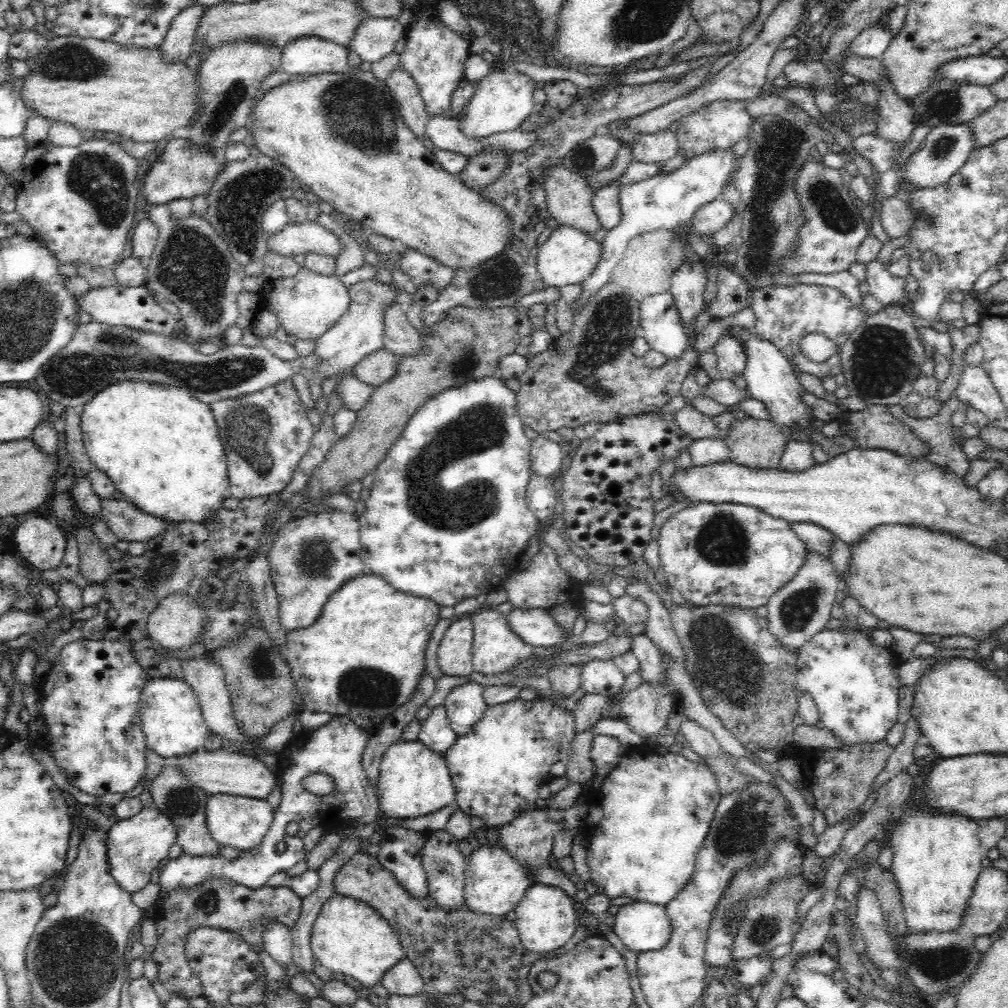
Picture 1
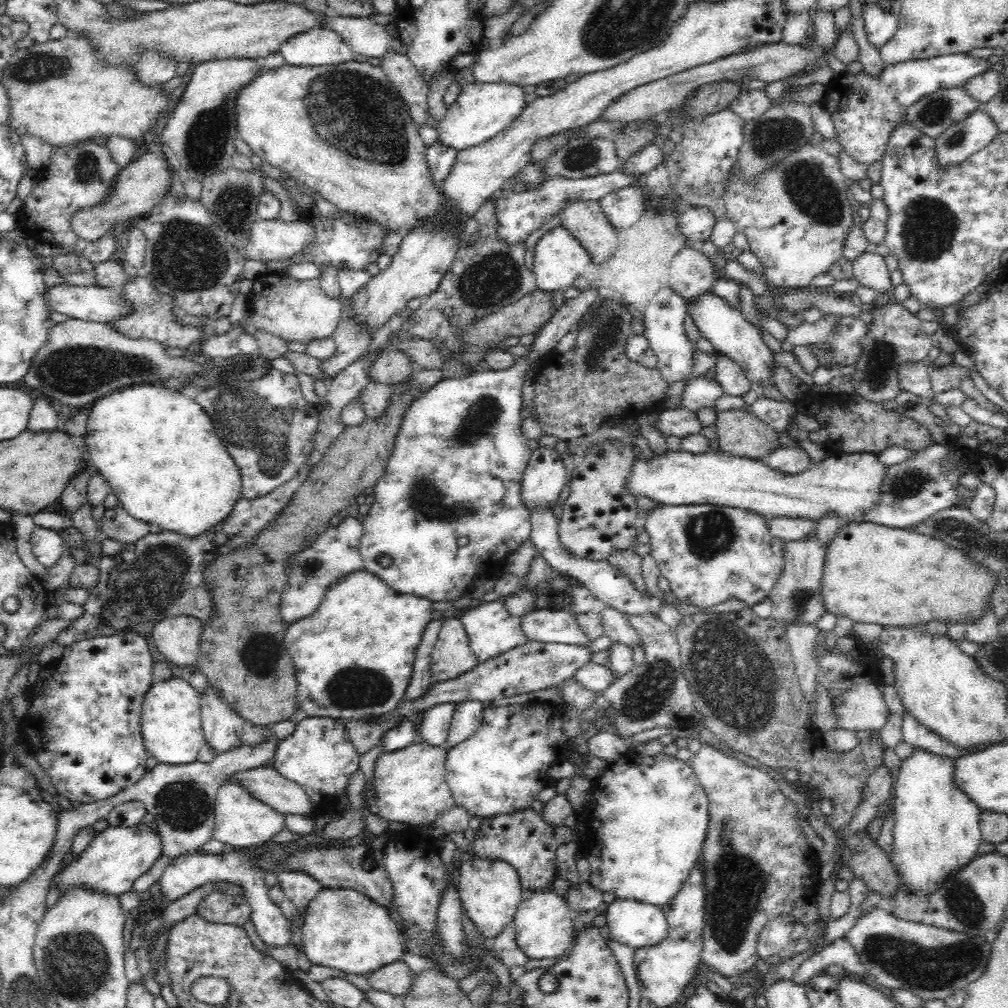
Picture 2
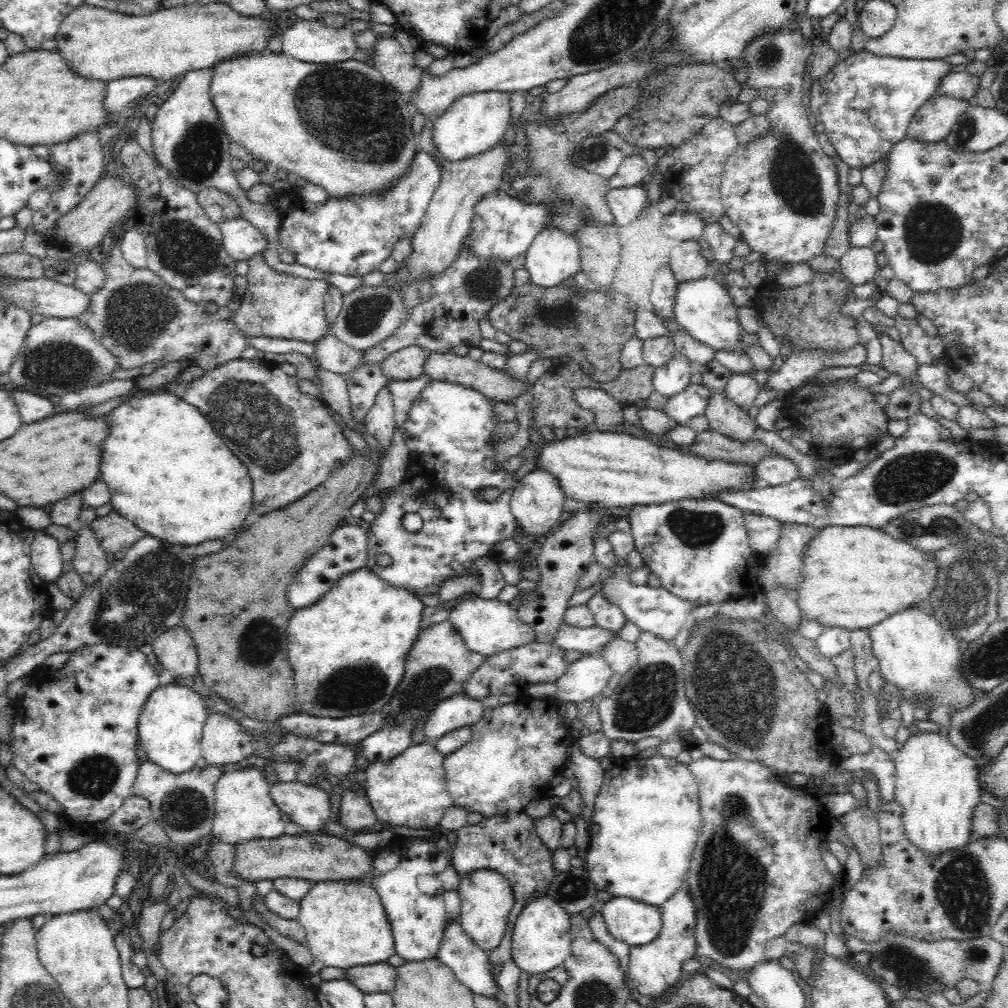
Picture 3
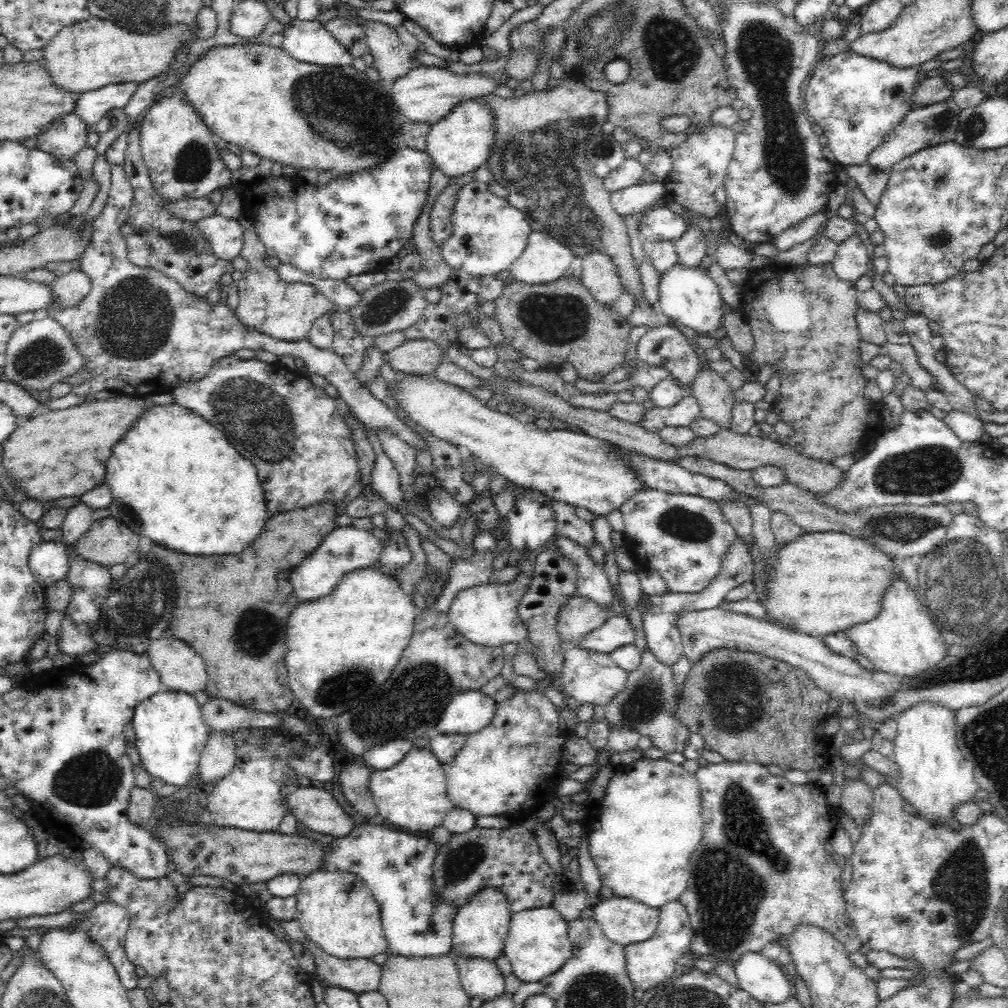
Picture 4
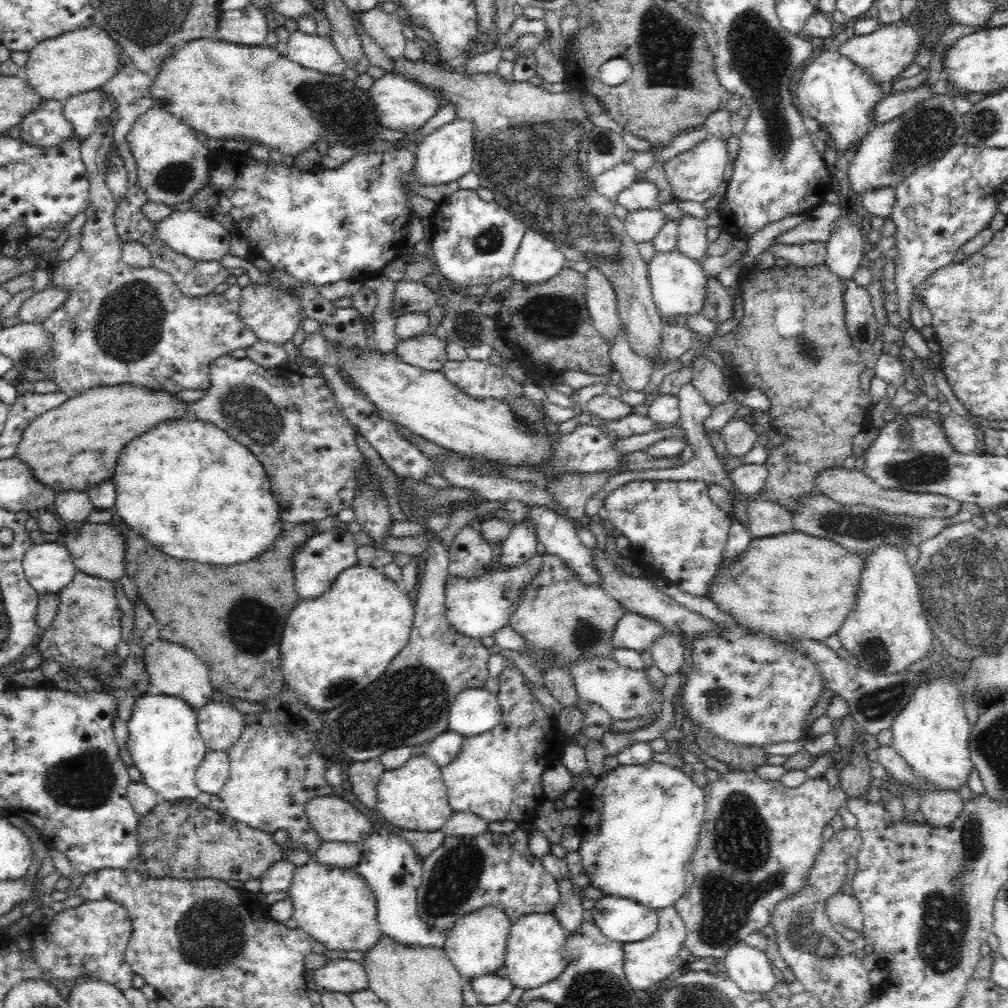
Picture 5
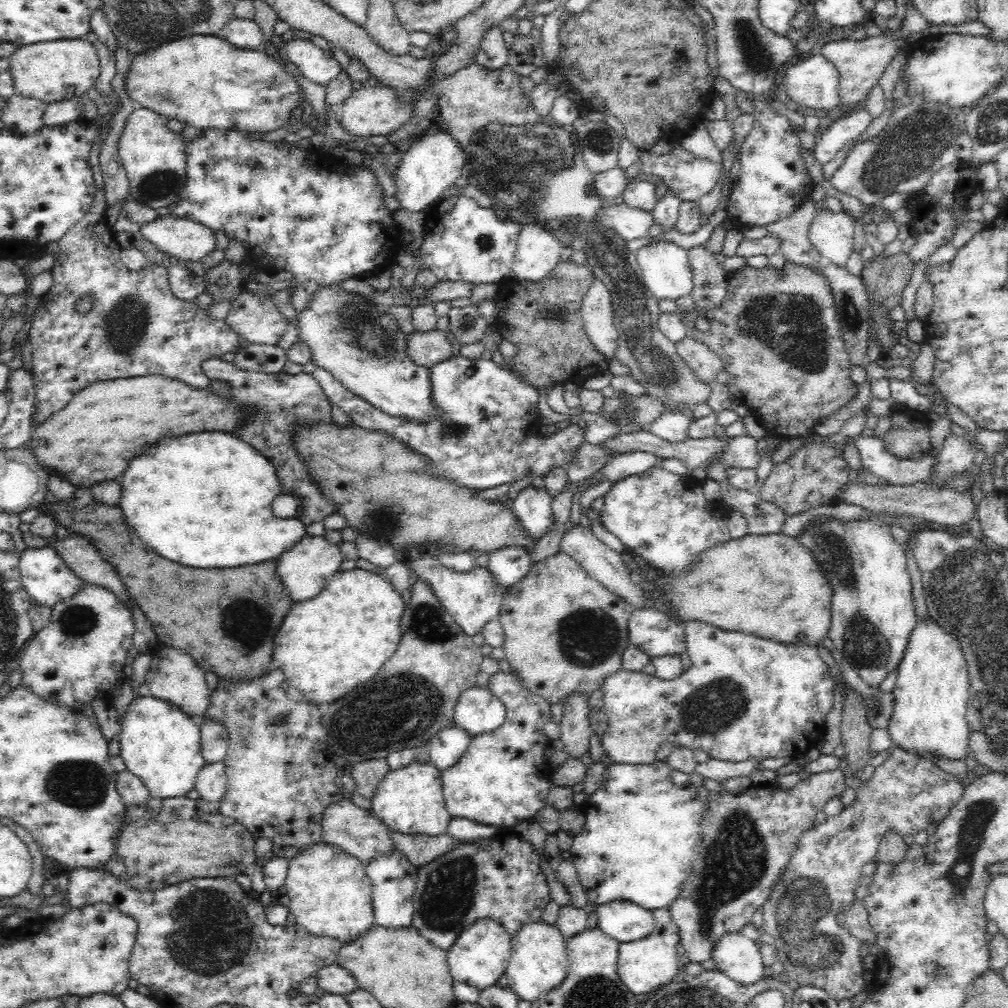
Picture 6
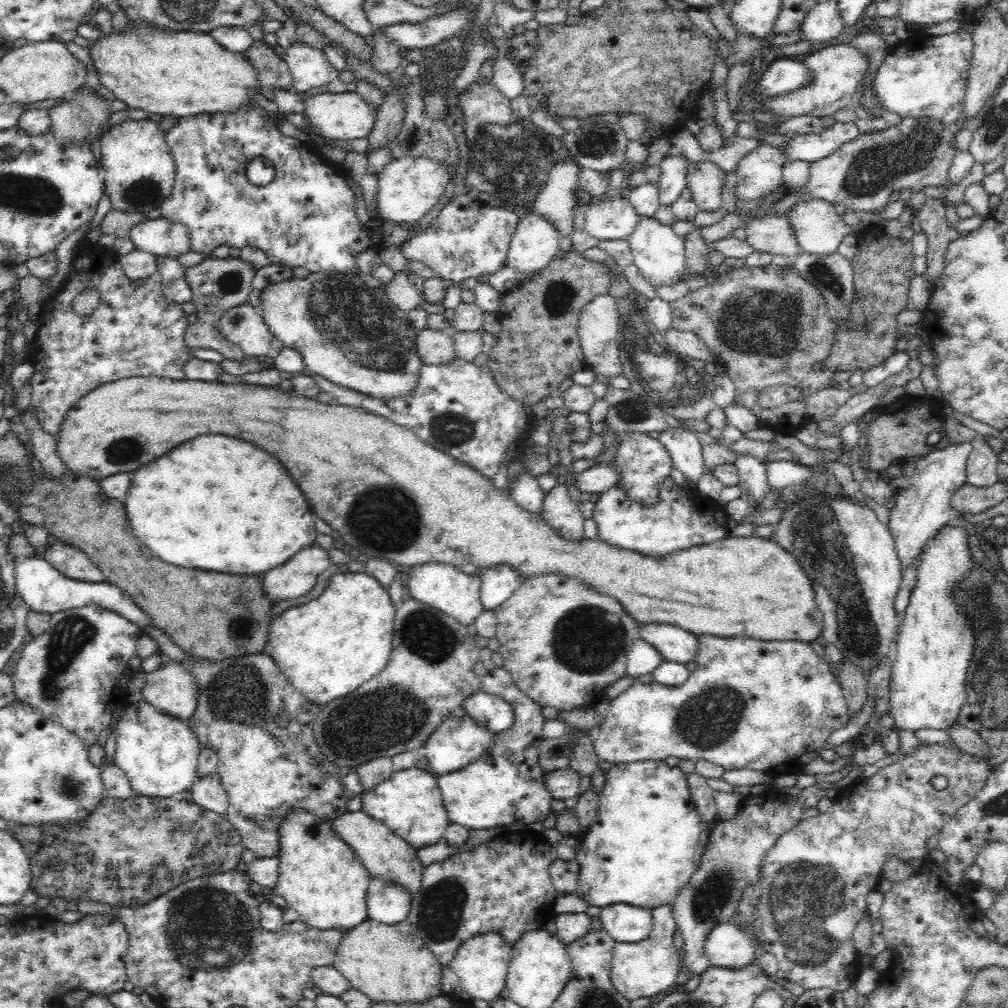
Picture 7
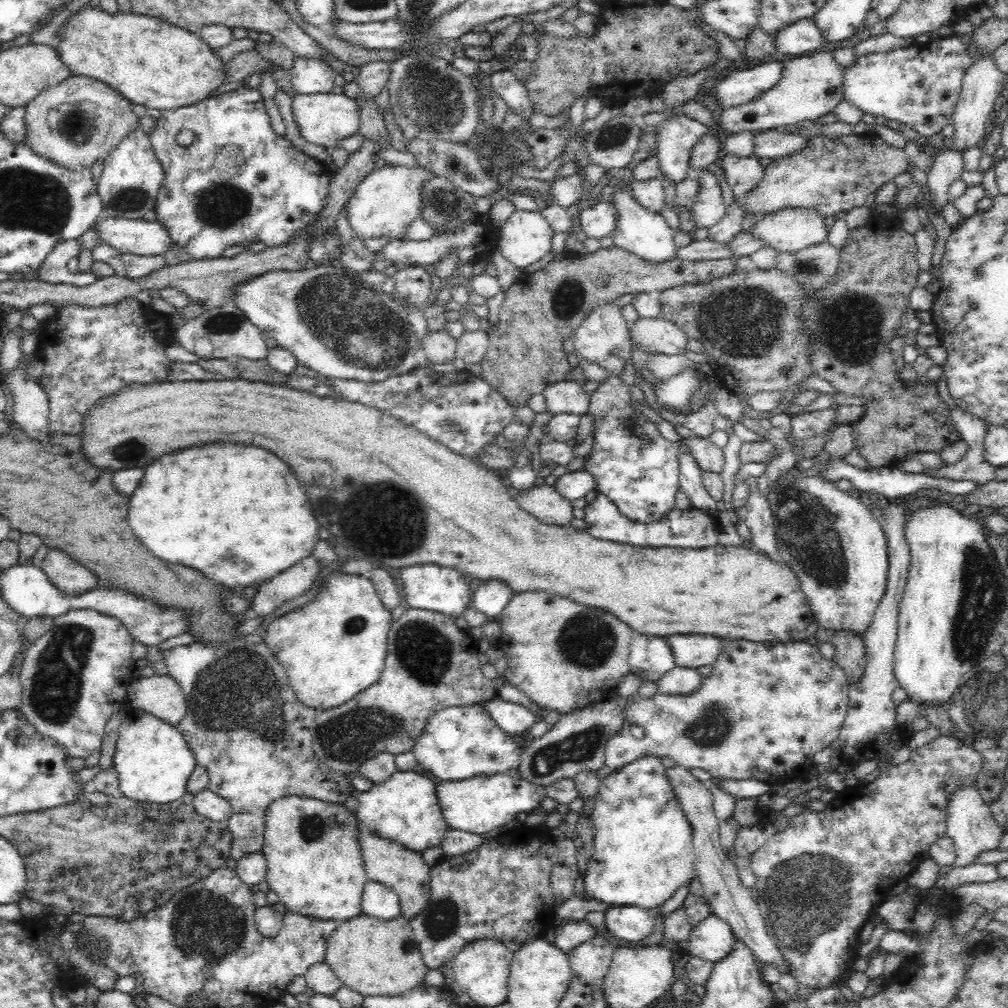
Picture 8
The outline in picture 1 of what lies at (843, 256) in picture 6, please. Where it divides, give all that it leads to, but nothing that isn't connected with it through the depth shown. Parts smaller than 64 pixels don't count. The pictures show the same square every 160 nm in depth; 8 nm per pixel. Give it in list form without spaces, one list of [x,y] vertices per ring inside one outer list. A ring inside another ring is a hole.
[[[874,259],[865,264],[865,282],[870,294],[885,305],[904,303],[904,279],[892,275],[888,264]]]

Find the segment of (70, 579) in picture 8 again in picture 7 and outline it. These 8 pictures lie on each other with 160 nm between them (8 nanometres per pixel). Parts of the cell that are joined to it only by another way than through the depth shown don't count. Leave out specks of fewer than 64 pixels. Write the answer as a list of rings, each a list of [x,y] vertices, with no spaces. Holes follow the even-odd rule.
[[[56,540],[43,554],[44,559],[68,579],[99,583],[103,581],[102,571],[92,564],[86,553],[76,547]]]

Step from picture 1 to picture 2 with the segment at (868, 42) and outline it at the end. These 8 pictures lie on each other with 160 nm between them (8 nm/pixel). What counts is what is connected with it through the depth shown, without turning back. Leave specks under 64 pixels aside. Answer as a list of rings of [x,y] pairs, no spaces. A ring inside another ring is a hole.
[[[868,3],[863,8],[863,19],[867,32],[867,39],[880,48],[896,32],[897,16],[890,10],[880,8],[878,3]]]

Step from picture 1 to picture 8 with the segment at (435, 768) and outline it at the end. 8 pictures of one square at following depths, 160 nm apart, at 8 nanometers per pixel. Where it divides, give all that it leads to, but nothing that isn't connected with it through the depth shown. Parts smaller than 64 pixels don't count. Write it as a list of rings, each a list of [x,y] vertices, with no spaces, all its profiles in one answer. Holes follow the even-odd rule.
[[[414,771],[392,773],[384,782],[368,791],[356,793],[358,807],[355,813],[360,824],[379,838],[403,845],[407,850],[420,852],[438,847],[450,830],[446,825],[437,799],[434,781]]]

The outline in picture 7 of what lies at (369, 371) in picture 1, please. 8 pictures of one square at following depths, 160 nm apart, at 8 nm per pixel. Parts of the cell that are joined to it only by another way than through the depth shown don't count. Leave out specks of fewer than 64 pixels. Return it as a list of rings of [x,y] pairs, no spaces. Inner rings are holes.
[[[433,329],[417,332],[416,351],[423,364],[440,366],[456,358],[452,334]]]

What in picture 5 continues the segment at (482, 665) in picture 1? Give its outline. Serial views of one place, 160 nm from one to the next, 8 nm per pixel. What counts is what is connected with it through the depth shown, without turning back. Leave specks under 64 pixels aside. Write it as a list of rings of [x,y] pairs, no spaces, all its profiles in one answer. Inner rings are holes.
[[[543,550],[537,552],[530,560],[513,569],[491,570],[474,576],[474,578],[458,578],[448,574],[444,586],[446,613],[449,623],[462,634],[470,638],[490,641],[491,637],[508,625],[516,606],[522,600],[522,594],[534,574],[539,571],[543,560]]]

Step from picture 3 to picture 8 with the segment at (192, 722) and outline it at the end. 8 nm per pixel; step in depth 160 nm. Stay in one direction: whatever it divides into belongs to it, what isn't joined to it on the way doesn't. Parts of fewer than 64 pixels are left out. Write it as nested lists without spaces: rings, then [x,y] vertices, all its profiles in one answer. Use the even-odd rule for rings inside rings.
[[[129,708],[128,716],[118,729],[115,746],[113,767],[122,796],[140,802],[166,804],[182,799],[187,793],[186,784],[195,768],[195,760],[176,726],[142,709]]]

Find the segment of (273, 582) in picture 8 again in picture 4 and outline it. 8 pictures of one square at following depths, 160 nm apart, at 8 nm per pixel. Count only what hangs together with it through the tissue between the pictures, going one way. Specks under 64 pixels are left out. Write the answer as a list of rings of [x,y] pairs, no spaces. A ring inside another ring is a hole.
[[[353,525],[336,527],[324,536],[322,542],[291,572],[290,584],[299,601],[311,601],[331,593],[342,576],[352,570],[371,567],[379,559],[383,544],[371,531]]]

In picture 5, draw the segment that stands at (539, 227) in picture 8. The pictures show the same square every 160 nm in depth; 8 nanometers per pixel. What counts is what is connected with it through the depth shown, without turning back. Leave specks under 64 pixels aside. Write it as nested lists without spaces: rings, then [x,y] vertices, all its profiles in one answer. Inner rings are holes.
[[[527,229],[516,250],[510,275],[516,283],[540,284],[567,265],[563,252],[539,232]]]

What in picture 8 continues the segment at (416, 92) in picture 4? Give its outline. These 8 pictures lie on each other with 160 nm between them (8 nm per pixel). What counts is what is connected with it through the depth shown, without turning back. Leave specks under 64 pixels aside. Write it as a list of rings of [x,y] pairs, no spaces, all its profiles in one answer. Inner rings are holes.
[[[344,93],[295,94],[290,107],[300,135],[310,144],[333,149],[340,141],[359,133],[359,112],[356,100],[350,99]]]

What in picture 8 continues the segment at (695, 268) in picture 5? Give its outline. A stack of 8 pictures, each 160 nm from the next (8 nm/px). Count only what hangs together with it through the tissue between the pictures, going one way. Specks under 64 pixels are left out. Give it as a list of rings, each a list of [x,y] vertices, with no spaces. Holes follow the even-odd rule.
[[[617,179],[615,183],[616,187],[610,194],[610,203],[616,211],[616,222],[614,222],[614,230],[611,234],[613,244],[652,262],[666,262],[666,260],[676,259],[677,248],[672,239],[675,230],[670,228],[661,213],[649,211],[636,202],[631,189],[632,181]]]

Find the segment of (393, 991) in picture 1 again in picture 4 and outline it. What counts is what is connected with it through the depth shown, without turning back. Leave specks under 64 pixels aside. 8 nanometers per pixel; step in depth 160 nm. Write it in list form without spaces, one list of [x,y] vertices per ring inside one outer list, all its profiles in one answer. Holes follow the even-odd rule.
[[[314,942],[305,945],[307,952],[314,955],[315,970],[312,980],[328,987],[340,987],[357,994],[376,991],[380,982],[380,966],[371,959],[340,959],[329,956]]]

